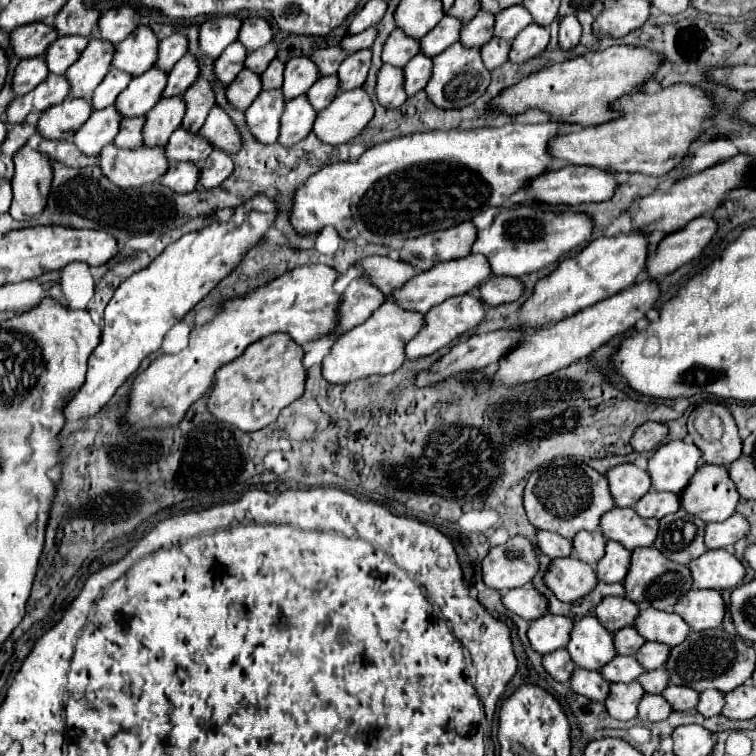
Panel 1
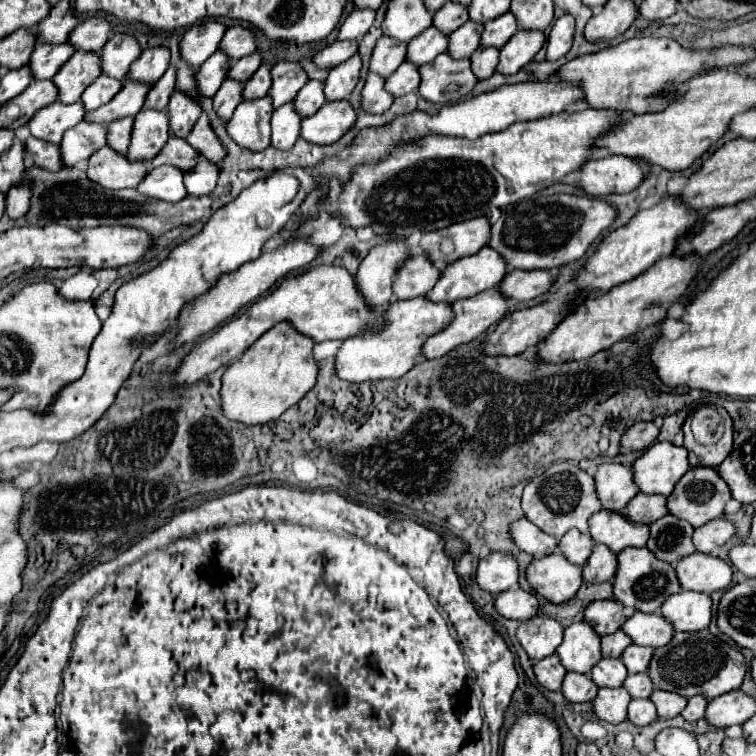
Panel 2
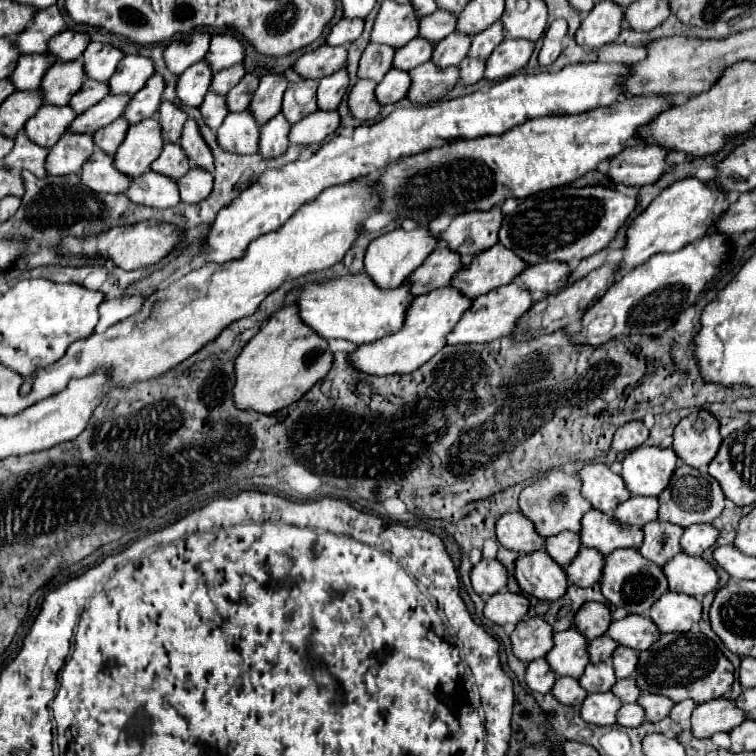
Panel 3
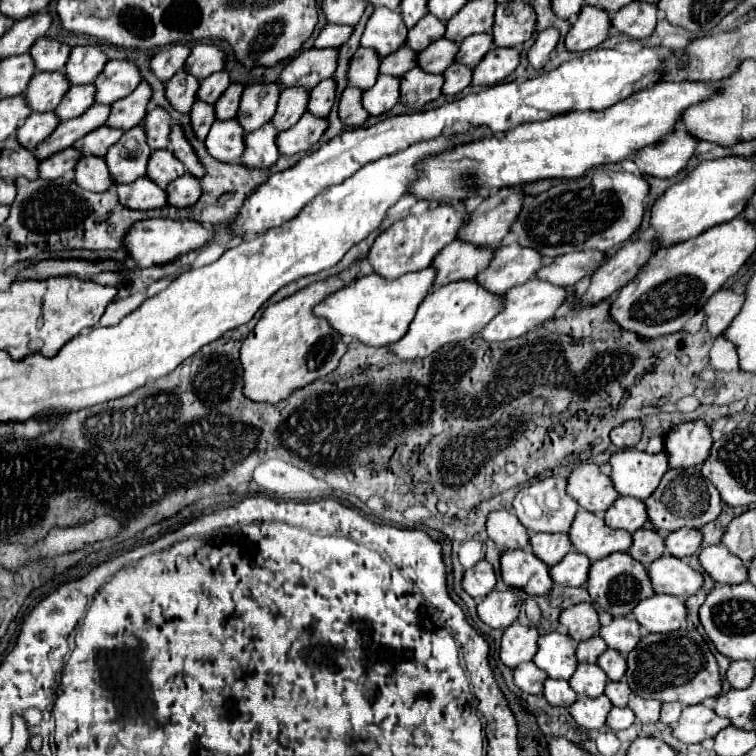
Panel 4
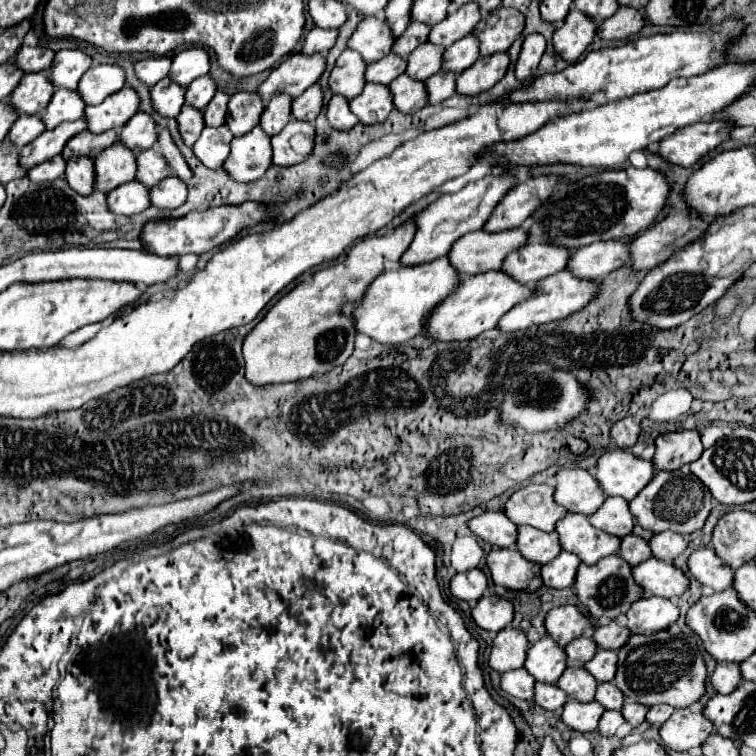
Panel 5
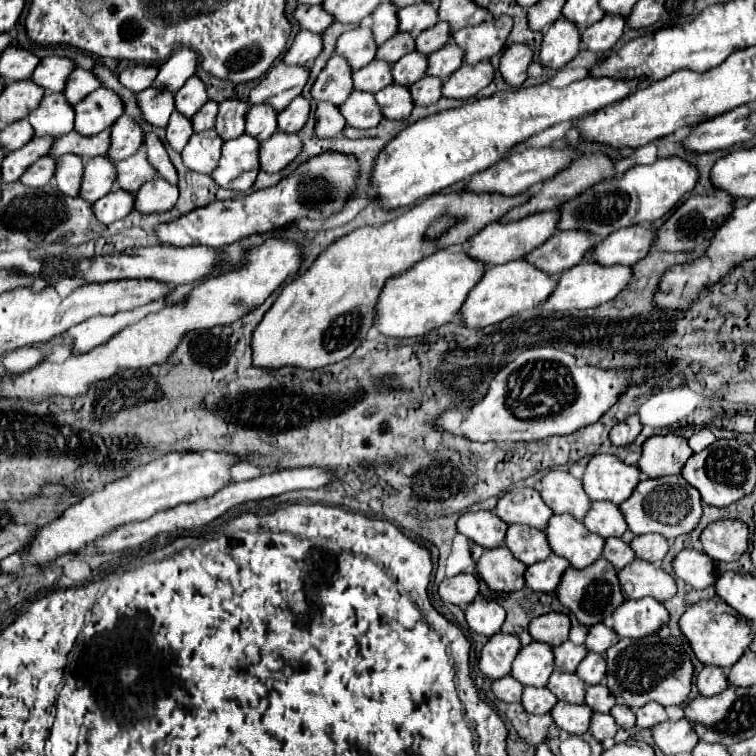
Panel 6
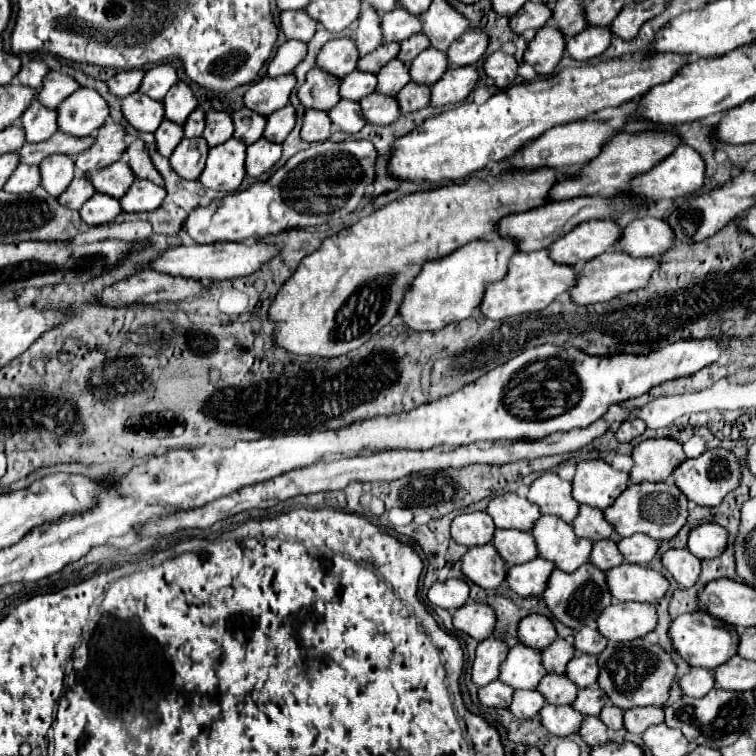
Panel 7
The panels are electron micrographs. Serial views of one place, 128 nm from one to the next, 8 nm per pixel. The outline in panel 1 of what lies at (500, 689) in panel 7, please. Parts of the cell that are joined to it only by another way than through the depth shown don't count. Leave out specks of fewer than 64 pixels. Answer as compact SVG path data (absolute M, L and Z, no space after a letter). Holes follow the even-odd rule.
M564 648L546 654L542 658L542 666L556 682L562 682L562 684L570 680L572 670L576 668L576 666L572 666L572 660L568 660L568 652L564 652Z

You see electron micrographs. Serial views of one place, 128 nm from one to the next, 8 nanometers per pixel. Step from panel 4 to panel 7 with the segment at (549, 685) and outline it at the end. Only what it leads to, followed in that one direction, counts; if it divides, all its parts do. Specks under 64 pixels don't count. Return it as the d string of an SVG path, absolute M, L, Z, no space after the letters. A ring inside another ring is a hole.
M516 690L512 694L512 704L510 704L510 712L516 718L534 718L540 708L546 704L546 700L542 698L540 692L536 690Z

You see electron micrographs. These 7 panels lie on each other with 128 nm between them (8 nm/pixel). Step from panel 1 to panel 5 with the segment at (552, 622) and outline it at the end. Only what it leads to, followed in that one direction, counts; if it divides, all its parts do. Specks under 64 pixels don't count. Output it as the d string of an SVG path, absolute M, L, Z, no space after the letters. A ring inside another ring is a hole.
M508 626L494 636L488 664L492 670L496 670L500 674L522 668L526 650L528 650L526 634L522 630L514 630Z

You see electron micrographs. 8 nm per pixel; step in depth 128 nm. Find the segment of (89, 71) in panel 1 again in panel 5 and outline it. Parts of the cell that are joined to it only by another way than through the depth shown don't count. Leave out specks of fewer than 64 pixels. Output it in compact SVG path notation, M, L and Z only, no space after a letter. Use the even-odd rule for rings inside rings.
M24 74L10 96L10 106L16 108L18 114L40 116L40 112L48 106L52 92L54 88L48 84L48 78L44 74Z

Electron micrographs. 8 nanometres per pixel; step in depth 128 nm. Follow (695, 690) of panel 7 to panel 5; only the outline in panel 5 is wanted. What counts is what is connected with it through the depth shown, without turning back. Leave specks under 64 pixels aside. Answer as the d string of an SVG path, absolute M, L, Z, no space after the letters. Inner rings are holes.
M734 662L716 664L716 668L714 668L712 676L710 676L710 682L712 682L712 686L714 686L714 690L718 694L730 694L736 688L736 684L740 682L738 664L734 664Z

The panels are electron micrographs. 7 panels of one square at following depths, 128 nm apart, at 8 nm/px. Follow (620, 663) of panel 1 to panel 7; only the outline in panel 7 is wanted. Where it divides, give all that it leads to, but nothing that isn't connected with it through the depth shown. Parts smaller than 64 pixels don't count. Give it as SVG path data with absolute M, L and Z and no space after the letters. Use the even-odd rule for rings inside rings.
M546 674L536 688L548 704L572 704L578 694L578 686L564 674Z

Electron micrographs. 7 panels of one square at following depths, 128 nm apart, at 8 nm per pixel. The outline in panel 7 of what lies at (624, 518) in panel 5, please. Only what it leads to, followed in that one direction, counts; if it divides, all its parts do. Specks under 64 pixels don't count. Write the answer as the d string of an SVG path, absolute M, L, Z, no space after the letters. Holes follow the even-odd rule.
M580 506L580 512L574 518L572 528L578 538L586 538L590 542L606 540L612 534L612 526L604 520L602 510L588 508L588 506Z

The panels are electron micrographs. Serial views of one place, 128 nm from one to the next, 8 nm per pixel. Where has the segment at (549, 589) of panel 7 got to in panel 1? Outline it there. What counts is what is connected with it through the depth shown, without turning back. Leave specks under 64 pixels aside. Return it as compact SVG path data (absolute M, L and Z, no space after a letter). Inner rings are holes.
M634 548L632 558L630 558L630 568L624 578L624 588L626 588L626 598L630 598L634 604L646 604L656 610L670 612L672 604L692 588L692 574L688 572L686 566L676 564L672 560L666 560L664 554L656 552L656 548Z

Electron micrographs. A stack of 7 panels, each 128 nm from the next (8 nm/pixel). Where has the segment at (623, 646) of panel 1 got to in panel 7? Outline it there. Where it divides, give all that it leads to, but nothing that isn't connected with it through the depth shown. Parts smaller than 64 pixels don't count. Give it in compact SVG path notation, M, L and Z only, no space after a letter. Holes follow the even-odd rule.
M554 640L548 648L544 648L542 652L542 664L544 670L548 674L564 674L564 668L568 664L568 660L572 660L572 656L576 654L572 644L566 640Z

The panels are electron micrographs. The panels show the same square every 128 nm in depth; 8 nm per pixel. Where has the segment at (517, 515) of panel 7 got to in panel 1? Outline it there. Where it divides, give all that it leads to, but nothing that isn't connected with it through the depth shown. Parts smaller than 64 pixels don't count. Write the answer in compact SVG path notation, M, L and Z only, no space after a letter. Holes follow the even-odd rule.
M556 458L530 474L524 488L524 508L528 520L538 530L556 532L568 540L580 530L596 530L604 512L612 510L612 496L602 474L574 458Z

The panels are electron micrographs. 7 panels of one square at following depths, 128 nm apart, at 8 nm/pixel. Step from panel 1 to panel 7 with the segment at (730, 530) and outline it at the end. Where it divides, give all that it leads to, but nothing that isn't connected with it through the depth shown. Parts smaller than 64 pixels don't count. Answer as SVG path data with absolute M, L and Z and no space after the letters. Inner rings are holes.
M628 536L622 538L616 546L626 562L640 564L640 566L646 566L658 550L658 542L648 536Z

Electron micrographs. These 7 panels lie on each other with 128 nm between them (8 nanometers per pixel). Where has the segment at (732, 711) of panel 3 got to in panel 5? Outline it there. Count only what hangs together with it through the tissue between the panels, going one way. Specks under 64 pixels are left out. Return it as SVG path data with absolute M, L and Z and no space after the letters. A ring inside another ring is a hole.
M684 708L674 710L670 720L660 728L660 738L664 746L676 752L688 752L690 748L700 746L712 734L712 722L704 720L700 710Z

